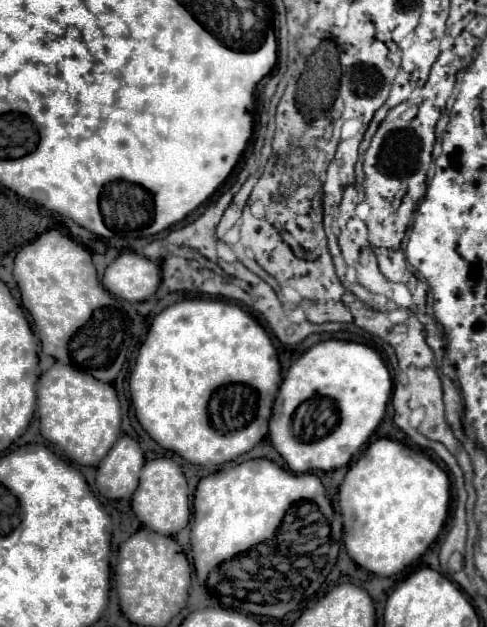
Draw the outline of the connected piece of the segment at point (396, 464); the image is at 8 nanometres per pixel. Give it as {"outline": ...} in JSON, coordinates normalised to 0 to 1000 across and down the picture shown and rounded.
{"outline":[[[772,700],[747,726],[727,735],[694,780],[694,802],[702,815],[706,841],[706,869],[715,885],[752,911],[805,920],[821,914],[834,901],[862,892],[875,876],[895,863],[912,828],[920,821],[924,774],[920,758],[903,748],[899,738],[879,732],[867,722],[846,719],[842,713],[805,700]]]}

